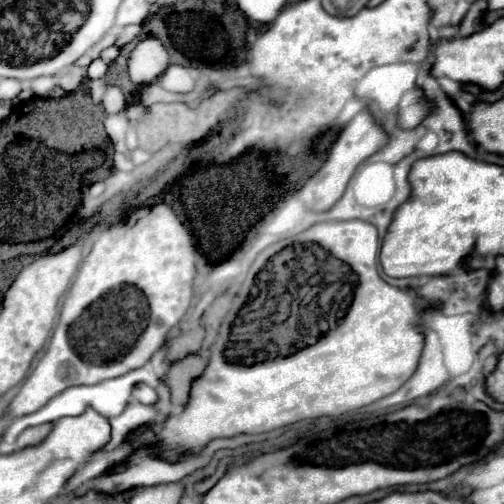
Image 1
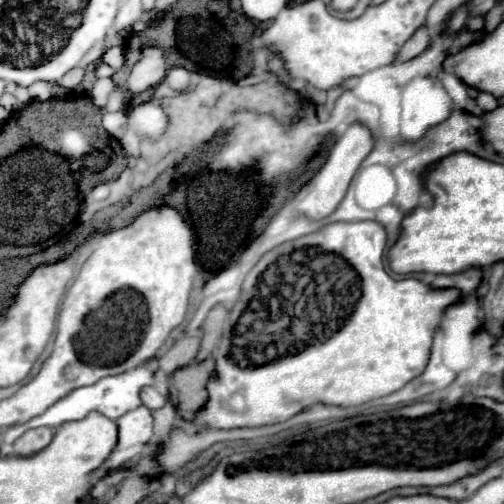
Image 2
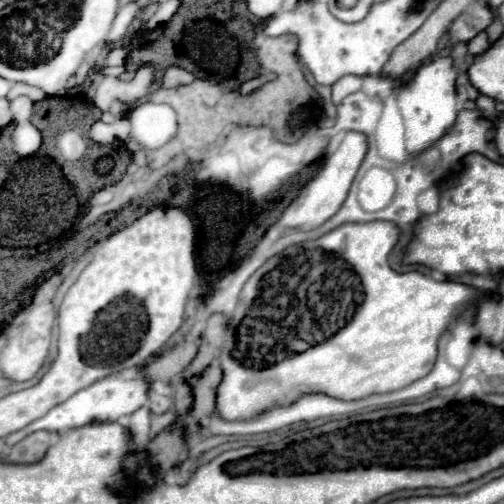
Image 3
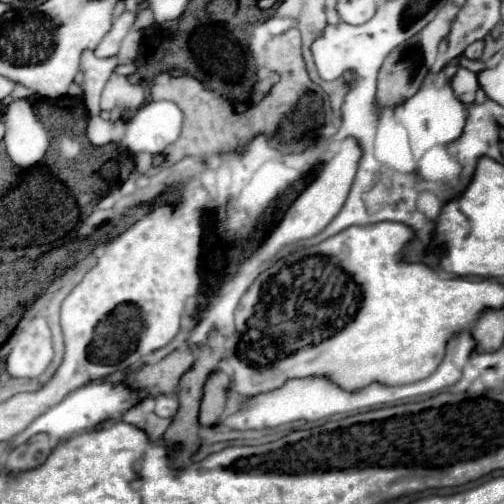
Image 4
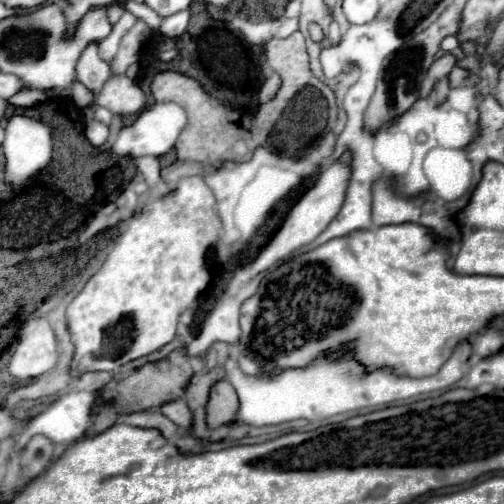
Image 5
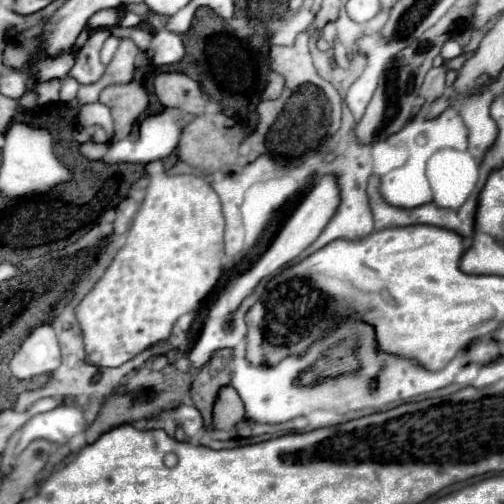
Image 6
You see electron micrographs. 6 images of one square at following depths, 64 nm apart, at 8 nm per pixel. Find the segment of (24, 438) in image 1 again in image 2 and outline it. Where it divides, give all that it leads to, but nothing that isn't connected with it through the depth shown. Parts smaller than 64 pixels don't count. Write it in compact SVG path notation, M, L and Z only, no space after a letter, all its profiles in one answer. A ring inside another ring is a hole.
M34 428L34 430L28 430L26 434L22 434L14 442L14 454L16 456L32 456L32 454L40 452L42 448L46 448L50 444L52 436L54 436L52 428Z

